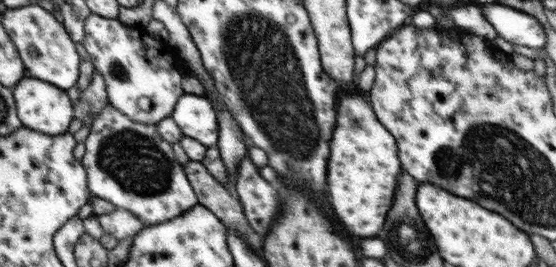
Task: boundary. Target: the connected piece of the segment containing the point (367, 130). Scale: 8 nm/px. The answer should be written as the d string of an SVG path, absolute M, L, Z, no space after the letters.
M367 96L343 97L337 109L337 127L331 139L331 157L329 157L329 171L327 171L327 187L331 195L331 207L337 219L345 225L345 229L359 237L375 237L387 217L387 211L393 203L397 175L401 173L401 163L397 159L398 145L396 139L385 129L377 119L368 103Z

